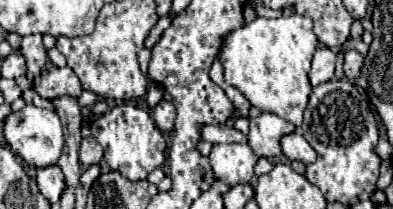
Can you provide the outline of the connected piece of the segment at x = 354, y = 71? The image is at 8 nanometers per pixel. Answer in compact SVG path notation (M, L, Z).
M356 50L344 52L344 76L346 76L348 80L358 78L362 64L364 64L364 58L362 58Z

